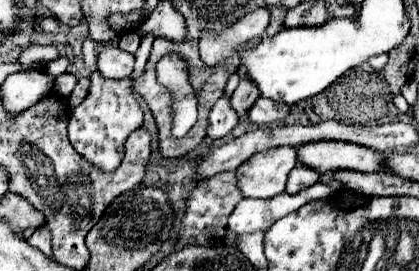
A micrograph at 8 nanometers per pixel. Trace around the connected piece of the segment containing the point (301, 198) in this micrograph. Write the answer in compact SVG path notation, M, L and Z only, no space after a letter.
M323 182L313 184L311 188L305 188L303 192L289 196L289 194L279 194L277 198L271 200L249 200L243 198L237 208L231 212L229 218L229 230L243 234L243 232L265 232L277 218L283 218L285 214L291 214L293 210L301 208L305 202L311 200L323 200L331 194L331 188Z

